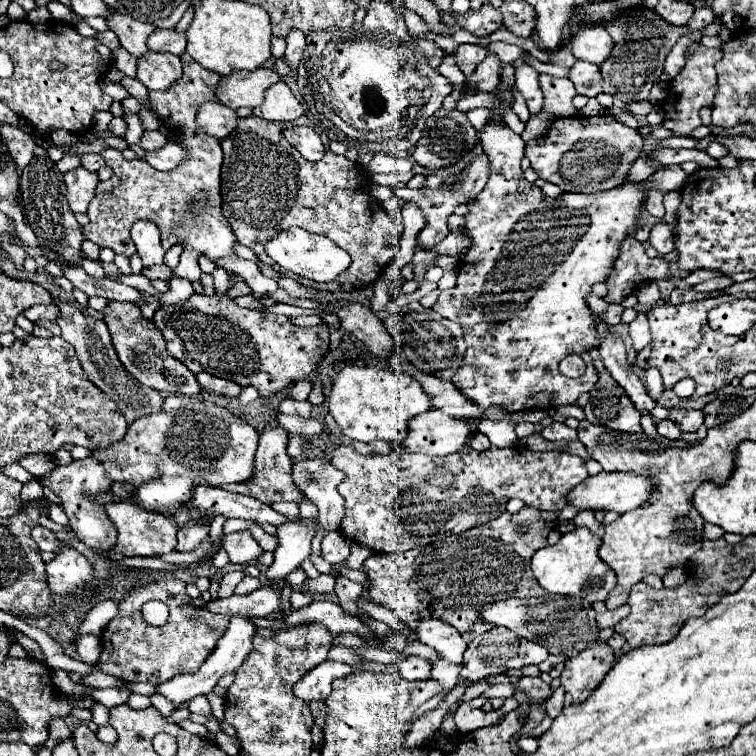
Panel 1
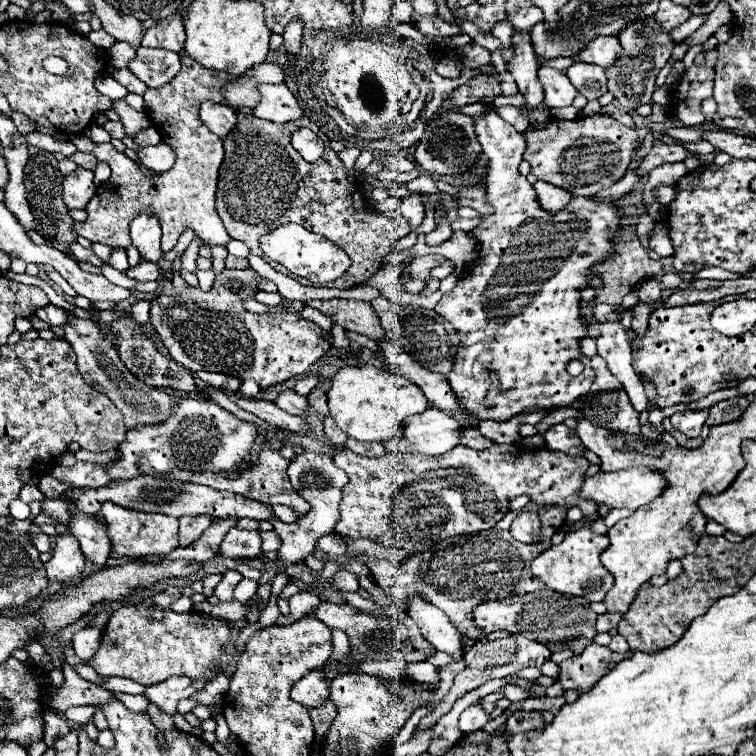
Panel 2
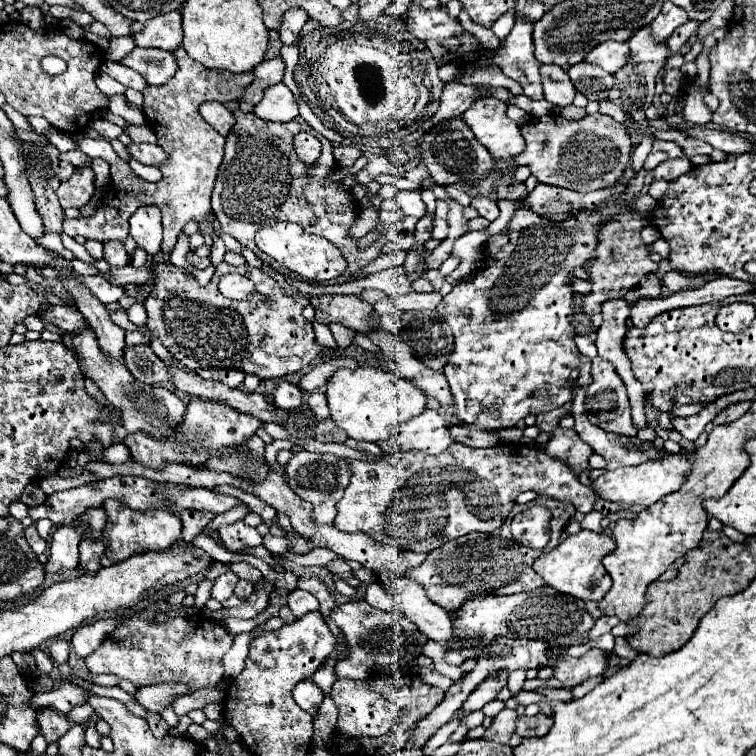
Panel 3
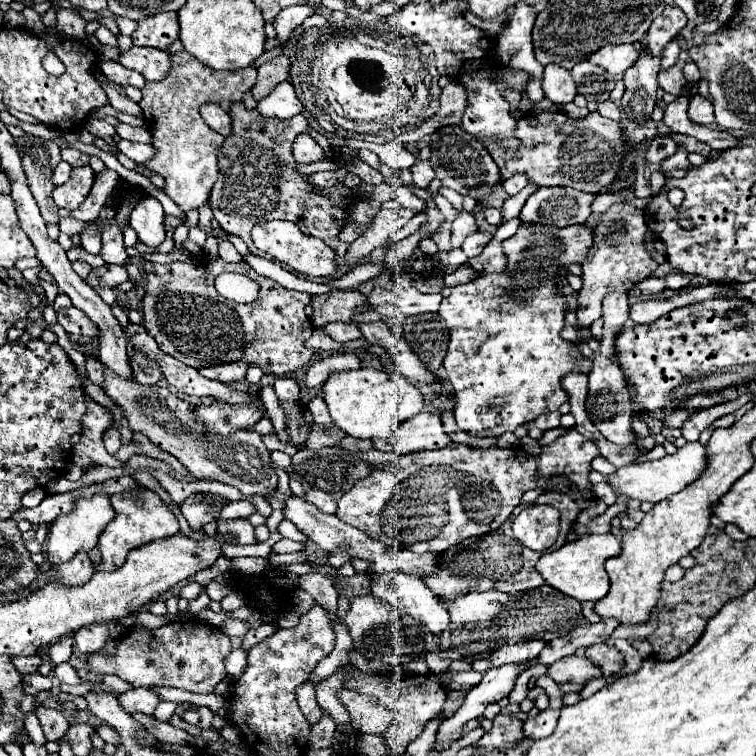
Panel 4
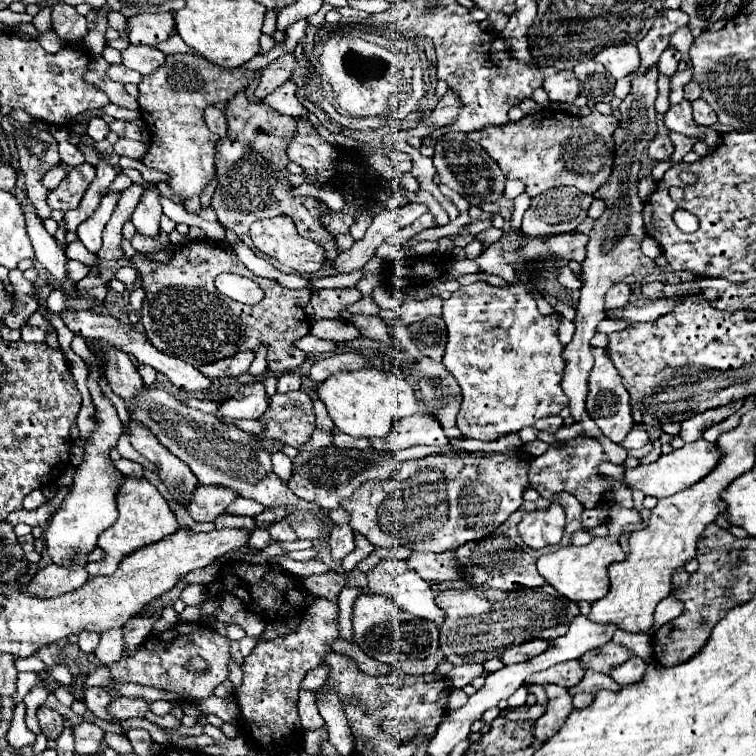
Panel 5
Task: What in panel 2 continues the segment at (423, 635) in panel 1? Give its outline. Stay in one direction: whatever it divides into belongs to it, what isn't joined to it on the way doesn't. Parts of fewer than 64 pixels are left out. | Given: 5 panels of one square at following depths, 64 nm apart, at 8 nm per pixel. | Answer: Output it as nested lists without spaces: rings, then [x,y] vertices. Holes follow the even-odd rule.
[[[410,592],[410,610],[408,616],[416,620],[422,636],[432,644],[432,648],[446,652],[452,660],[462,660],[464,642],[462,634],[452,626],[448,616],[436,606],[424,602],[418,592]]]

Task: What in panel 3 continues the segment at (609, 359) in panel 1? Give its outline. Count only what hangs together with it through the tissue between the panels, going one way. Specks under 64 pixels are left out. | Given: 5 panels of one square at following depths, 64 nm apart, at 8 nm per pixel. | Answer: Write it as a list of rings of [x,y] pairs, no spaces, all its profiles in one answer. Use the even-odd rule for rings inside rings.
[[[624,298],[616,300],[606,300],[606,306],[602,306],[604,322],[596,332],[596,346],[598,346],[598,356],[608,360],[616,374],[622,378],[628,398],[632,404],[632,398],[644,398],[642,384],[636,380],[630,368],[630,358],[624,348],[624,336],[626,336],[626,320],[630,316],[630,306],[624,302]]]

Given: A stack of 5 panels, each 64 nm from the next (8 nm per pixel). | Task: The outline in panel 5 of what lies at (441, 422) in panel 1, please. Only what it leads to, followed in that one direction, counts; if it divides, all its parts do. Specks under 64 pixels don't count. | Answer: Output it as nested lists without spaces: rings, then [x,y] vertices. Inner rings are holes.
[[[414,414],[404,420],[398,420],[392,432],[386,438],[370,440],[376,450],[398,452],[418,444],[426,446],[446,446],[450,440],[446,438],[440,422],[430,414]]]

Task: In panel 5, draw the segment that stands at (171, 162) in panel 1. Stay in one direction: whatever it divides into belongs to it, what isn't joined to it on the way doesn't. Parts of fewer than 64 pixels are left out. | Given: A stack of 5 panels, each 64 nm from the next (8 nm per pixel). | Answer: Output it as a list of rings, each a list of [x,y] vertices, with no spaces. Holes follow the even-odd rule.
[[[118,138],[118,142],[114,144],[114,150],[120,156],[128,156],[128,158],[134,158],[134,160],[142,160],[148,148],[142,142],[134,142],[134,140],[128,140],[128,138]]]

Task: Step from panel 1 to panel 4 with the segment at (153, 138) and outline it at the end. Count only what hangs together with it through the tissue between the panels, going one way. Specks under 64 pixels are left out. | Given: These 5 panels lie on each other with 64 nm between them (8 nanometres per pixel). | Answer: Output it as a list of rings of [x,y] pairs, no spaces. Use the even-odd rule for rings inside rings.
[[[118,124],[116,132],[120,138],[124,140],[134,140],[134,142],[146,142],[152,144],[152,134],[146,128],[136,128],[136,126],[128,126],[128,124]]]

